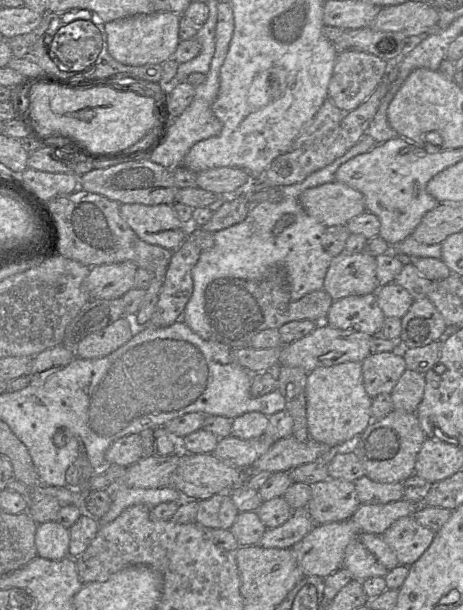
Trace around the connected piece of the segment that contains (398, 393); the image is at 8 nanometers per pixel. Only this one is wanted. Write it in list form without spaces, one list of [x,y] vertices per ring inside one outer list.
[[[406,369],[391,391],[395,411],[416,412],[423,399],[425,375]]]

